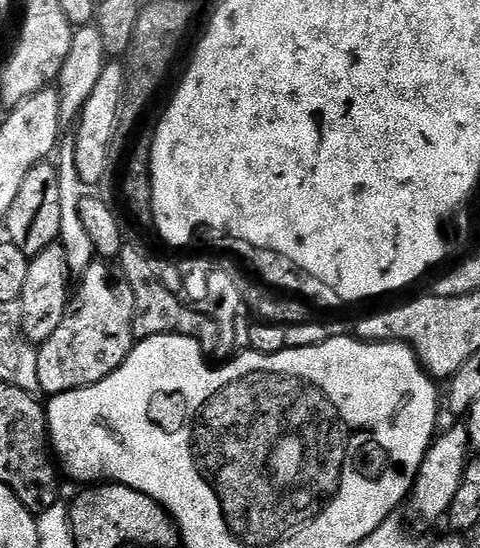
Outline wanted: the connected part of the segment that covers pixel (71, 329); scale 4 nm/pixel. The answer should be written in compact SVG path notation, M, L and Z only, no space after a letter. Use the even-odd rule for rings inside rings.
M104 258L93 260L79 277L80 285L75 285L68 302L68 312L58 322L58 328L46 342L42 342L36 349L38 360L38 386L45 397L51 398L85 388L91 384L102 382L102 378L109 376L132 352L134 337L132 334L132 315L134 314L134 290L130 290L130 282L126 282L123 272L115 263Z

